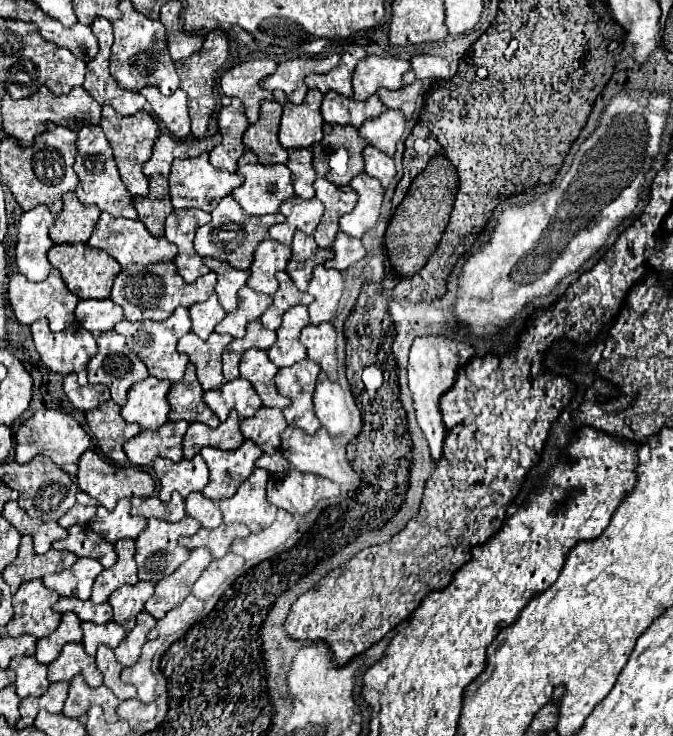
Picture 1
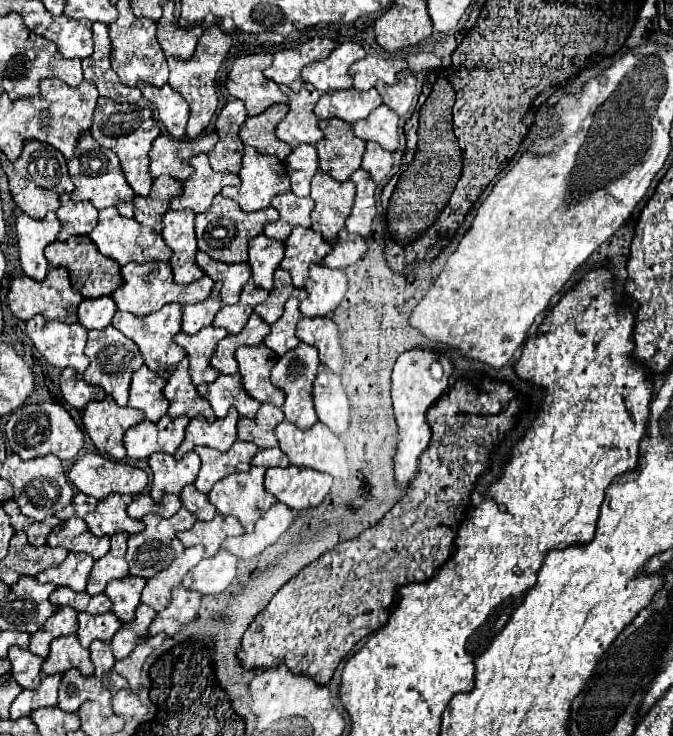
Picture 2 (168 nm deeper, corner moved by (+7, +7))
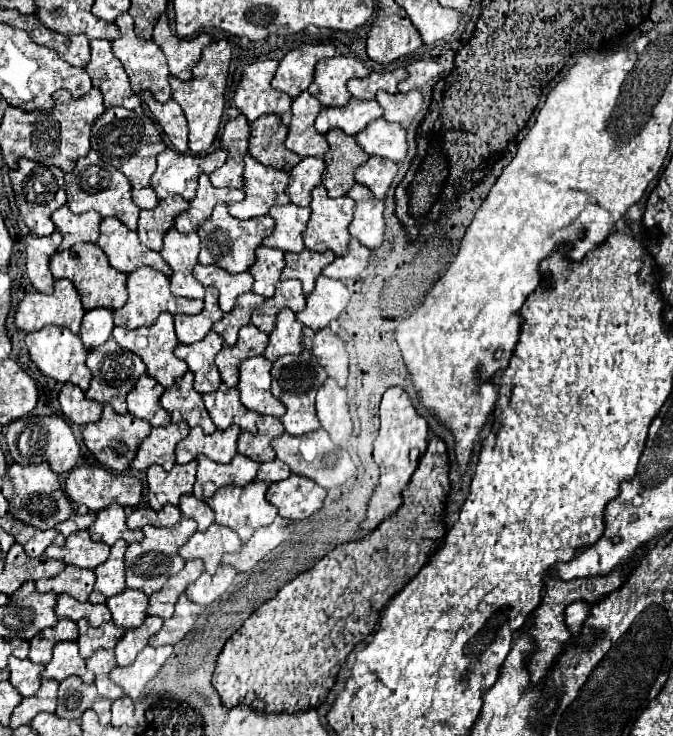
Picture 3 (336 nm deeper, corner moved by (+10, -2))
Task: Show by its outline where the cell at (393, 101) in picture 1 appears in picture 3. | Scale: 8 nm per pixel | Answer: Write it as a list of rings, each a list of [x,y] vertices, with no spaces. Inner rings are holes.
[[[378,91],[376,101],[384,109],[384,119],[392,123],[400,123],[404,129],[410,125],[414,115],[422,109],[422,95],[420,91],[408,91],[408,93],[386,93]]]

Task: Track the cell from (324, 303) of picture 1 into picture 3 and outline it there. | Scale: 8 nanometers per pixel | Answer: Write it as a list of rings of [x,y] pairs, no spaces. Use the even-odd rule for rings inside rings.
[[[320,275],[314,291],[306,297],[306,309],[296,313],[296,319],[310,329],[322,329],[344,311],[348,299],[350,293],[342,281]]]

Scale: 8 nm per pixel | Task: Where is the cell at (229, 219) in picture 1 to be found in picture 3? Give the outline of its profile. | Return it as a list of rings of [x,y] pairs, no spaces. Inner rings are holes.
[[[216,205],[214,213],[202,223],[202,229],[198,229],[198,237],[202,241],[198,261],[204,265],[218,265],[228,273],[248,271],[248,267],[254,263],[254,249],[262,245],[262,239],[268,237],[272,231],[274,221],[270,215],[240,221],[228,213],[226,205]]]

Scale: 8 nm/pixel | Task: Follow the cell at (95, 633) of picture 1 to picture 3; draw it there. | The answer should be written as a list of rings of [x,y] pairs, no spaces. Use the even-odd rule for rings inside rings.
[[[84,619],[78,621],[78,629],[80,629],[80,637],[78,637],[78,645],[80,645],[80,657],[88,659],[96,649],[114,649],[116,641],[124,635],[124,629],[118,629],[112,621],[100,627],[90,627]]]

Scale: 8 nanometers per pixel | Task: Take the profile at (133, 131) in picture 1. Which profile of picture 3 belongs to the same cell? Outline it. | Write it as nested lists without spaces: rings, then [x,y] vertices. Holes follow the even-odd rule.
[[[110,107],[92,125],[90,145],[94,151],[98,151],[102,161],[114,165],[128,177],[128,181],[132,185],[132,201],[136,207],[154,209],[158,205],[158,197],[156,197],[154,189],[150,187],[150,177],[156,169],[156,155],[162,153],[166,149],[166,145],[150,117],[146,117],[144,113],[128,111],[124,107]]]

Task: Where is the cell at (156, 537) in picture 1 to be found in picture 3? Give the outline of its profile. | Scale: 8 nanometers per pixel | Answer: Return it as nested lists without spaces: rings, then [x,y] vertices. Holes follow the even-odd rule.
[[[182,517],[178,525],[172,527],[154,527],[146,525],[142,529],[144,539],[140,543],[130,543],[126,549],[126,587],[138,589],[146,595],[152,595],[154,591],[162,589],[168,577],[176,575],[184,567],[184,559],[178,555],[178,547],[186,543],[196,531],[196,521]]]

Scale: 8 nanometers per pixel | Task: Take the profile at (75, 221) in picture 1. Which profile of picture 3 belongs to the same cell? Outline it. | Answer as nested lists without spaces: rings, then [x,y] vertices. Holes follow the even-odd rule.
[[[62,205],[60,209],[56,209],[52,213],[52,221],[64,237],[60,249],[70,249],[74,243],[80,243],[80,241],[96,243],[96,239],[100,235],[100,231],[98,231],[100,219],[102,217],[94,211],[86,211],[86,213],[76,215],[68,209],[68,205]]]

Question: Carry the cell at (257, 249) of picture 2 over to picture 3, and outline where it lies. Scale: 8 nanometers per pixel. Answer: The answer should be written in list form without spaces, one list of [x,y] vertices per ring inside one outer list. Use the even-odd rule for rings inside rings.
[[[260,245],[254,255],[256,261],[248,269],[250,275],[254,277],[252,291],[262,297],[274,297],[274,285],[284,269],[284,253],[280,249],[270,249]]]

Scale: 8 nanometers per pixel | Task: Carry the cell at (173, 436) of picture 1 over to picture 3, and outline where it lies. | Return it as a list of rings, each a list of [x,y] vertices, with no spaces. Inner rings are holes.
[[[184,421],[176,423],[176,425],[170,423],[168,427],[154,427],[150,431],[150,435],[138,447],[138,453],[136,453],[134,461],[130,463],[130,467],[136,471],[144,471],[150,465],[160,465],[166,471],[172,469],[174,449],[188,435],[188,431],[190,431],[190,427]]]

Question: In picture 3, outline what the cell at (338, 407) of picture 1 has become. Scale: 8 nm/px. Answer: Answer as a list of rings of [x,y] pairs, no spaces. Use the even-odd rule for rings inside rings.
[[[326,379],[316,395],[316,413],[322,429],[328,431],[334,443],[344,443],[352,435],[352,421],[348,415],[346,391],[332,379]]]

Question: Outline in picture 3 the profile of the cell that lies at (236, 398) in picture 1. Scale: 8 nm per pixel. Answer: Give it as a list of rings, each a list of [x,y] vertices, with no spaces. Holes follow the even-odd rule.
[[[222,383],[216,391],[204,393],[202,399],[204,399],[206,411],[210,413],[210,417],[218,429],[228,429],[230,425],[236,423],[236,425],[240,425],[242,431],[256,433],[256,421],[260,415],[246,409],[240,403],[238,389],[232,389]]]

